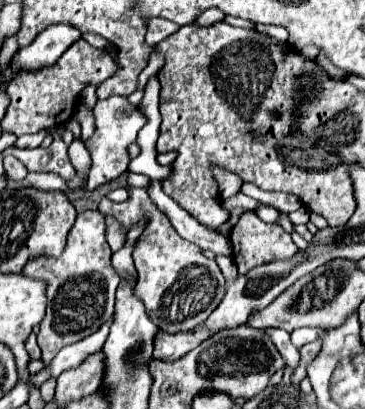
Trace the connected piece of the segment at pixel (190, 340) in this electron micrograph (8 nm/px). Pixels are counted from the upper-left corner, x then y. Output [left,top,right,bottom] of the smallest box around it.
[154,328,212,360]

